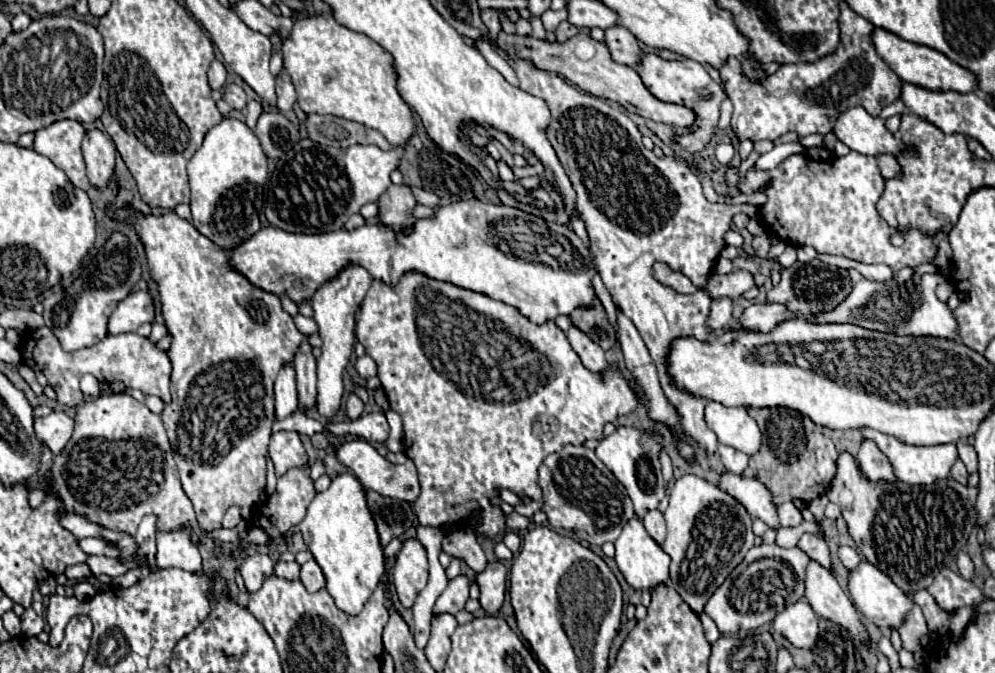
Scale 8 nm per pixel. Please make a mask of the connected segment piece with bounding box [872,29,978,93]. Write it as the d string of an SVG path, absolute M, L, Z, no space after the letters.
M876 29L872 33L872 41L880 57L884 57L884 61L892 67L892 71L896 71L896 75L906 83L924 87L928 91L956 91L956 93L972 93L978 87L978 77L972 71L950 61L944 53L936 49L904 41L886 29Z

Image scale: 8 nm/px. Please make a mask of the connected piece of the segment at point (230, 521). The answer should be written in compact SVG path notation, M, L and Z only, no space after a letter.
M238 506L230 507L224 515L222 527L233 528L240 522L241 519L241 508Z

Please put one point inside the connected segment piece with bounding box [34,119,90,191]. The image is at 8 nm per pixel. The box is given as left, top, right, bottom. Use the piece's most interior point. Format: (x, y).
(60, 142)

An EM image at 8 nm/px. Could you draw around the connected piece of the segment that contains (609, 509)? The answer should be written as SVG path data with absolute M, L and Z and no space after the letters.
M568 445L560 453L548 455L540 465L540 487L544 491L544 507L550 525L554 529L574 531L580 539L592 545L616 541L624 523L634 517L632 501L624 485L612 475L612 471L596 457L594 451L584 445Z

